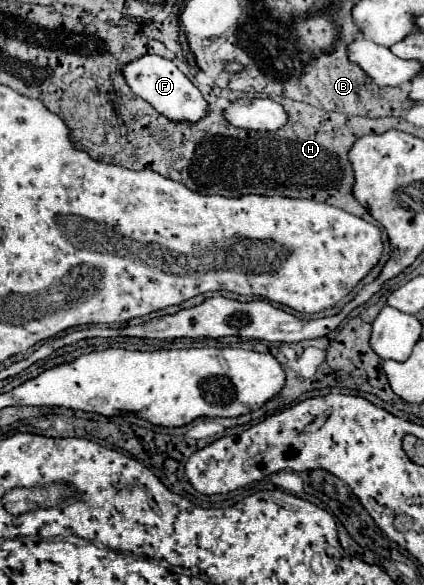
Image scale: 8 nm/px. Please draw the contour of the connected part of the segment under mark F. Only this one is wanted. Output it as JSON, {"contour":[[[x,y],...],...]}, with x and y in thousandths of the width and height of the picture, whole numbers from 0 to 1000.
{"contour":[[[337,94],[290,111],[285,121],[309,156],[356,176],[380,197],[399,200],[403,207],[469,207],[488,193],[488,173],[479,169],[474,156],[399,101],[384,101],[375,94]]]}

